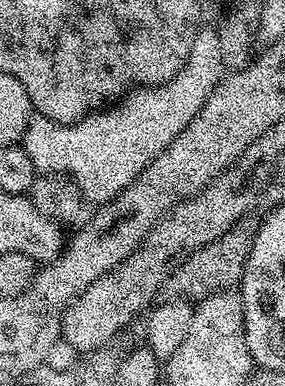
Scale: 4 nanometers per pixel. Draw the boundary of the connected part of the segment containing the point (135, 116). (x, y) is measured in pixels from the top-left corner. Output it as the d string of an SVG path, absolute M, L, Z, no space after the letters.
M200 27L185 66L172 80L154 86L140 86L128 92L122 100L91 113L76 124L58 124L44 116L32 115L23 135L23 149L29 158L33 158L36 173L66 174L75 181L88 205L108 204L114 196L121 194L121 190L125 190L125 186L135 181L137 174L141 174L141 170L145 170L145 166L149 166L149 162L153 162L153 158L157 158L157 154L161 154L161 150L165 150L165 146L169 146L169 142L173 142L173 138L177 138L177 134L189 126L189 122L193 122L197 110L205 106L209 94L219 85L224 75L218 31L214 27Z

